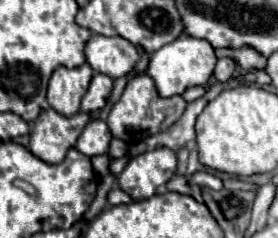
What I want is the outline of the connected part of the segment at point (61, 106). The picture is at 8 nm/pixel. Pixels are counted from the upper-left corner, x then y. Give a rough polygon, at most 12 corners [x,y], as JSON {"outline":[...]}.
{"outline":[[58,67],[48,103],[60,115],[80,111],[94,71]]}

